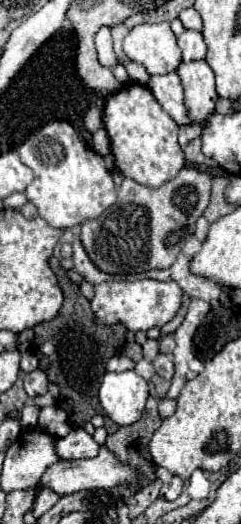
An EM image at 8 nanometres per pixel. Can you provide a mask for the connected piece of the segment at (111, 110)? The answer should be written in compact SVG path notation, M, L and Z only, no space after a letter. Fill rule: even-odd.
M128 84L110 94L104 104L104 128L110 136L112 156L122 176L144 186L160 186L172 180L184 168L184 154L178 146L178 130L168 112L162 110L154 94L142 84Z

